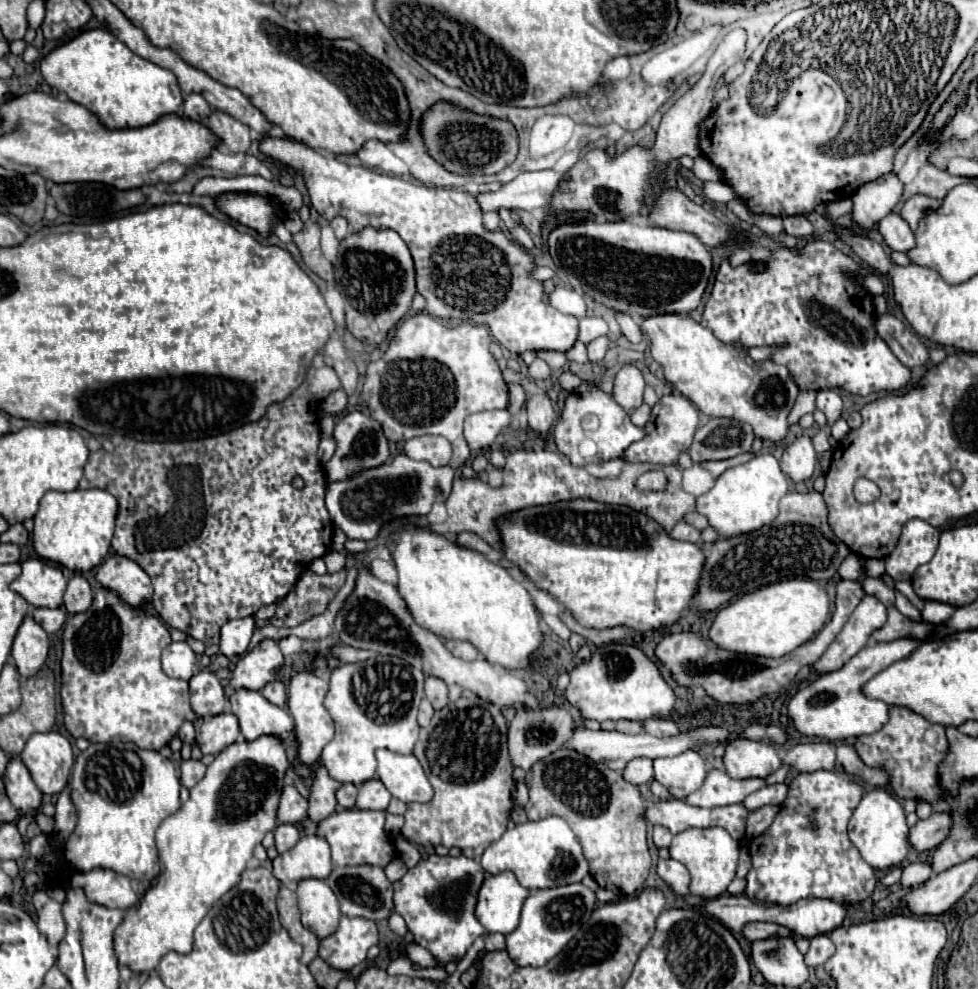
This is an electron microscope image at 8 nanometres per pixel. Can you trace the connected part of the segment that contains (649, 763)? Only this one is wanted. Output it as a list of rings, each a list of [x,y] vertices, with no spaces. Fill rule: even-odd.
[[[635,758],[623,770],[623,778],[635,786],[647,784],[653,780],[653,760],[651,758]]]

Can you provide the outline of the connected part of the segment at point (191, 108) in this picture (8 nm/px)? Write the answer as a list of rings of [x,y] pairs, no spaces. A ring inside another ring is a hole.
[[[201,94],[185,96],[181,110],[185,116],[189,116],[191,120],[197,120],[197,122],[205,122],[211,114],[211,106],[205,102],[205,98]]]

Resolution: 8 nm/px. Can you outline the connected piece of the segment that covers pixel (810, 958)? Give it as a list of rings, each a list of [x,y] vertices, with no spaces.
[[[827,934],[815,936],[815,938],[811,938],[811,948],[805,954],[805,964],[811,968],[821,966],[833,956],[833,952],[835,952],[835,944],[829,940]]]

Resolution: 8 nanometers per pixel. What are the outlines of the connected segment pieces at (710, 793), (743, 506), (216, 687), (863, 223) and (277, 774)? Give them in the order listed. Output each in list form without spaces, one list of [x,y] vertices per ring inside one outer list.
[[[711,770],[703,782],[703,786],[695,792],[691,792],[685,802],[691,806],[703,806],[703,808],[715,808],[715,806],[727,806],[727,804],[739,804],[749,794],[757,792],[765,786],[765,778],[747,778],[747,780],[735,780],[729,778],[723,770]]]
[[[757,454],[749,462],[725,470],[715,486],[697,498],[697,512],[709,520],[709,526],[721,538],[733,538],[759,530],[765,524],[771,524],[779,514],[779,500],[789,492],[787,476],[781,472],[779,462],[771,454]]]
[[[199,670],[197,674],[191,676],[189,680],[189,690],[191,690],[191,708],[195,710],[197,716],[215,716],[221,714],[227,706],[225,692],[217,676],[209,670]]]
[[[893,172],[863,184],[853,196],[853,218],[857,226],[873,228],[901,200],[901,194],[903,184]]]
[[[259,736],[257,740],[241,740],[221,750],[215,760],[207,766],[207,774],[189,790],[189,800],[169,818],[165,818],[155,834],[161,872],[153,882],[151,890],[145,892],[143,900],[129,908],[123,922],[115,930],[115,954],[119,964],[129,966],[133,972],[151,972],[157,968],[163,954],[175,950],[187,954],[193,946],[193,932],[209,908],[237,882],[247,862],[253,858],[253,848],[263,836],[277,826],[277,806],[283,790],[285,770],[289,760],[285,746],[277,736]]]

